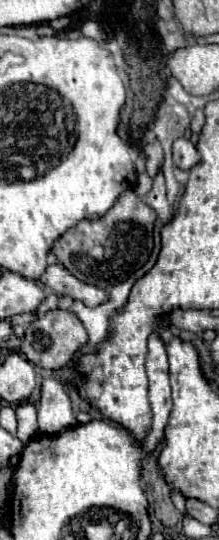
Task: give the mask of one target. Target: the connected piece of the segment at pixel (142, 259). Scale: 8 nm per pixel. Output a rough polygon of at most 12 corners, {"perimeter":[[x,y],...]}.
{"perimeter":[[133,190],[53,254],[81,282],[113,288],[151,256],[157,214]]}

